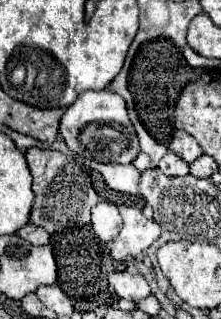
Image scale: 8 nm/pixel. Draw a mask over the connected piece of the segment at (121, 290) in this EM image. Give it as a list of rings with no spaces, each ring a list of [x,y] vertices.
[[[120,271],[120,273],[112,273],[108,277],[108,281],[120,299],[142,301],[150,295],[150,285],[142,275],[132,275],[132,273]]]

